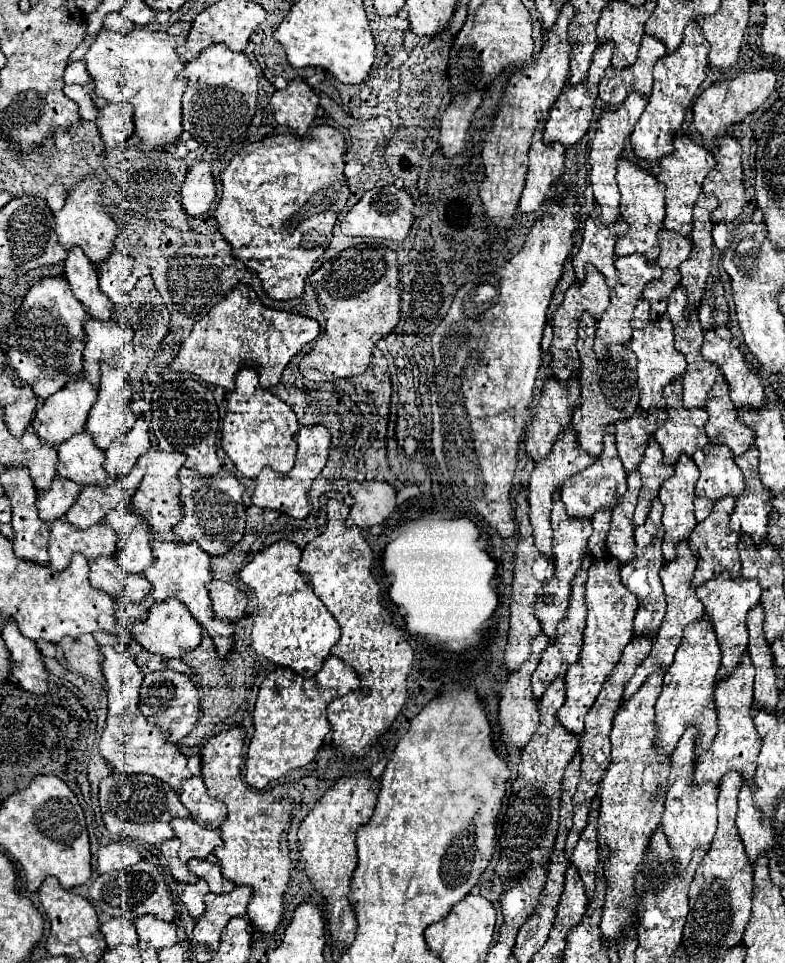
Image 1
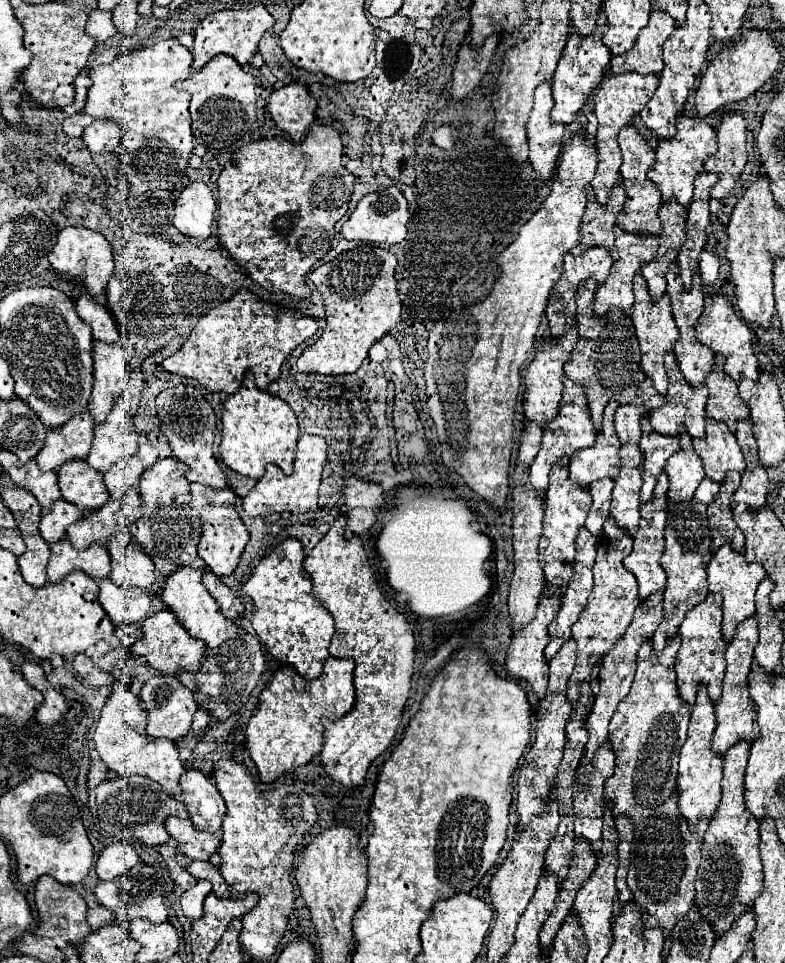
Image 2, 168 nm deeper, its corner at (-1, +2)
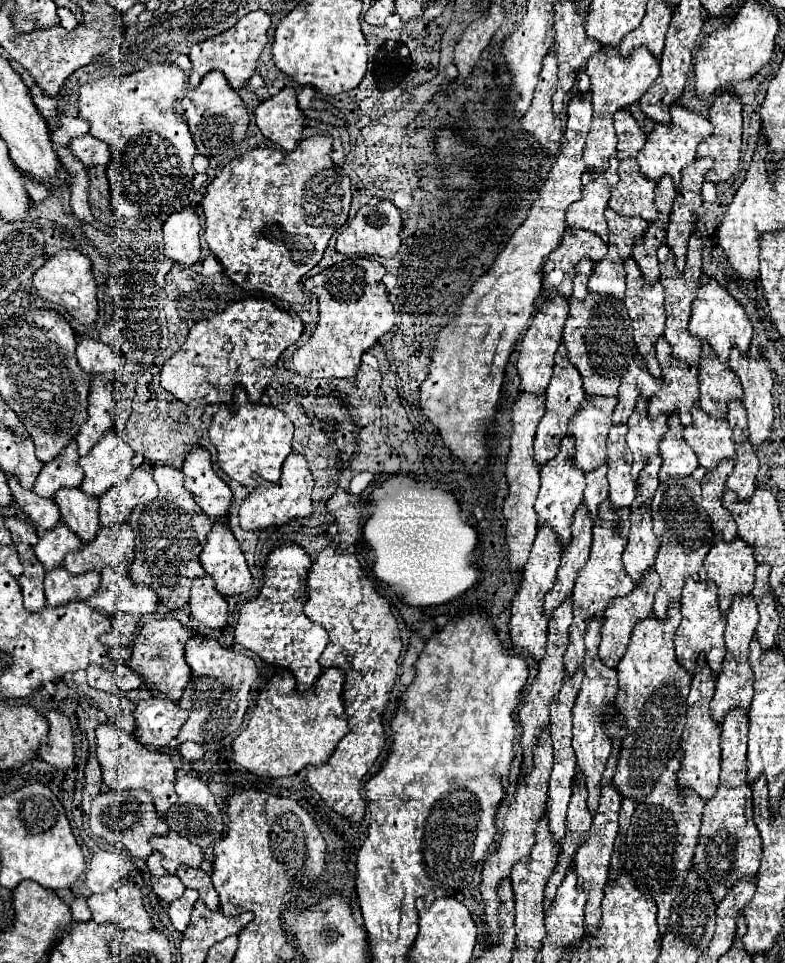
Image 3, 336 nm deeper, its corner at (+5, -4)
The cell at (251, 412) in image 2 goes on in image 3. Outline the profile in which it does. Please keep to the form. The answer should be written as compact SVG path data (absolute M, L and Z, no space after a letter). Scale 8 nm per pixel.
M238 387L234 399L236 411L230 411L228 405L220 405L218 413L212 417L208 429L210 441L218 451L218 467L234 481L250 487L252 475L260 475L266 481L278 481L282 463L292 451L292 421L286 413L270 405L254 405L248 401L246 393Z

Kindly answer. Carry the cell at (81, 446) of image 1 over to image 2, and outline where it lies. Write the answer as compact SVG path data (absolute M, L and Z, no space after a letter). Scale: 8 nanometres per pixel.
M70 461L70 465L60 467L58 487L62 497L80 507L86 515L108 503L108 491L102 481L102 473L88 469L86 461Z

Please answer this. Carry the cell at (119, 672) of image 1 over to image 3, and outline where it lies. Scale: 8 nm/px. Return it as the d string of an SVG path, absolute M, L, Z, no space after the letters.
M112 721L100 723L96 727L96 745L98 745L98 761L102 769L102 779L110 789L146 789L154 795L156 813L164 817L168 807L176 803L178 795L174 791L176 781L176 767L172 765L170 755L150 751L132 733L118 729Z

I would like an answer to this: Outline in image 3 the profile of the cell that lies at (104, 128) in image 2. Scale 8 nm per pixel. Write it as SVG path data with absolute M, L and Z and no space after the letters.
M82 135L70 141L72 153L84 163L84 167L98 167L110 161L108 145L104 141L94 139L92 135Z

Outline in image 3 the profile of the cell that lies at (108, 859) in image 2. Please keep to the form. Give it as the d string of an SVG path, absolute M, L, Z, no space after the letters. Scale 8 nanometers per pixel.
M98 851L88 865L86 885L92 893L110 891L118 881L128 877L128 867L124 859L114 851Z

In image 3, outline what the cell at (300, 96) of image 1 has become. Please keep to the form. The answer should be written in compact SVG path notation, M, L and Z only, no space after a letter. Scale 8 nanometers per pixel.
M286 87L268 101L262 101L254 111L254 117L262 135L278 143L284 151L292 151L300 141L304 113L298 107L296 91L292 87Z

